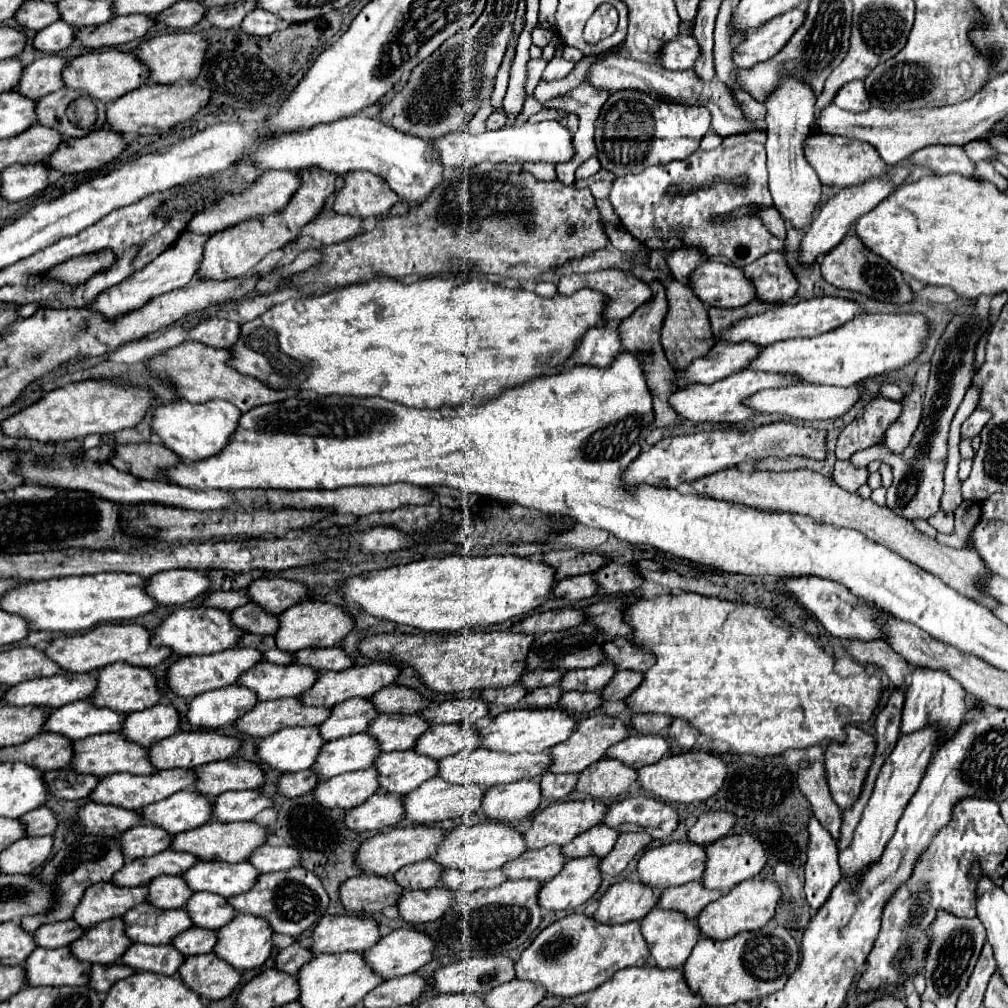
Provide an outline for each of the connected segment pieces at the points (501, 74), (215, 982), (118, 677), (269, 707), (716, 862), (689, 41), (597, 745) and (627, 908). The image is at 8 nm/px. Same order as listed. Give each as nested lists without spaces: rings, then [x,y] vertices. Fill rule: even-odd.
[[[511,41],[509,47],[507,47],[507,53],[503,57],[503,63],[497,71],[497,81],[495,81],[495,89],[493,89],[493,97],[491,97],[491,103],[497,105],[501,109],[501,103],[503,103],[503,97],[505,97],[505,91],[507,91],[507,83],[509,83],[509,71],[511,71],[511,65],[513,65],[513,59],[515,59],[515,49],[517,49],[517,41]]]
[[[215,953],[187,957],[179,969],[179,975],[185,985],[199,993],[205,1001],[219,1001],[231,995],[241,983],[241,973]]]
[[[115,663],[115,665],[107,665],[103,669],[97,671],[97,691],[91,695],[91,701],[95,705],[103,705],[103,707],[111,707],[115,711],[121,713],[131,713],[131,711],[143,711],[149,709],[153,705],[157,705],[163,697],[163,693],[157,687],[157,679],[149,669],[143,667],[135,667],[129,663]]]
[[[299,697],[273,699],[273,701],[261,701],[259,705],[255,705],[253,711],[243,715],[237,721],[237,729],[253,737],[267,737],[283,727],[321,725],[329,715],[331,709],[307,707],[301,703]]]
[[[731,833],[707,845],[707,871],[703,875],[703,883],[705,887],[711,889],[729,891],[741,881],[759,875],[765,865],[767,865],[767,849],[763,847],[763,841],[755,833]]]
[[[679,35],[671,41],[667,41],[661,51],[659,51],[659,59],[661,59],[661,67],[665,69],[687,69],[693,67],[695,61],[699,57],[699,45],[693,37],[689,35]]]
[[[599,713],[599,715],[591,715],[587,719],[581,719],[579,727],[571,735],[571,739],[567,739],[565,743],[555,745],[555,749],[549,749],[549,753],[555,755],[555,767],[551,767],[551,773],[579,773],[579,771],[587,769],[591,763],[595,763],[599,759],[605,759],[607,749],[611,745],[627,739],[627,737],[629,737],[629,729],[619,717]]]
[[[619,881],[607,889],[593,915],[601,923],[629,923],[641,921],[659,901],[653,887],[641,881]]]

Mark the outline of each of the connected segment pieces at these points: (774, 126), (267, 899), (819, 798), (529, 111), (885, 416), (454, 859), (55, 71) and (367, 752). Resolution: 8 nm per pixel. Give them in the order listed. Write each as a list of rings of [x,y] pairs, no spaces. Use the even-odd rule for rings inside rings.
[[[783,77],[775,91],[765,101],[767,107],[767,169],[769,169],[769,193],[781,217],[795,229],[805,229],[817,207],[823,203],[823,185],[803,155],[803,139],[811,131],[815,119],[815,93],[813,89],[795,77]]]
[[[295,867],[295,871],[263,873],[251,891],[231,897],[229,903],[237,909],[237,913],[251,913],[267,919],[275,933],[299,937],[323,917],[329,907],[329,895],[315,873],[303,867]]]
[[[815,761],[815,763],[811,763],[811,767],[803,769],[797,777],[797,783],[799,783],[799,789],[803,791],[803,795],[809,799],[819,823],[831,833],[833,839],[839,839],[843,811],[837,807],[837,803],[833,801],[833,797],[829,793],[823,763]]]
[[[529,95],[523,104],[523,108],[515,120],[515,125],[524,125],[531,115],[542,110],[543,106],[537,103],[537,99],[533,95]]]
[[[885,397],[871,399],[863,413],[841,431],[837,439],[837,459],[849,459],[855,451],[881,443],[883,431],[899,417],[899,411],[901,403],[897,401]]]
[[[485,821],[473,827],[459,825],[453,831],[449,831],[443,839],[443,843],[437,849],[437,855],[433,861],[443,863],[447,869],[477,869],[477,871],[487,871],[487,869],[499,869],[505,863],[521,857],[527,851],[527,845],[523,841],[523,833],[519,833],[515,827],[509,823],[501,821]]]
[[[47,55],[43,59],[33,61],[29,67],[25,67],[17,91],[35,101],[53,91],[59,91],[63,87],[61,73],[69,65],[69,61],[71,61],[69,57],[61,55]]]
[[[369,733],[349,735],[343,739],[325,743],[323,755],[319,755],[319,761],[315,761],[313,771],[321,779],[329,779],[347,771],[367,769],[367,767],[373,767],[379,753],[381,749],[373,735]],[[335,769],[347,769],[347,771],[335,771]]]

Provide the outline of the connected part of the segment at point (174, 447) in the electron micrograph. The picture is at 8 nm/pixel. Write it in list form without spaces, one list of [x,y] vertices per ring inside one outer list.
[[[177,399],[171,403],[155,405],[151,409],[151,431],[177,457],[181,457],[185,463],[193,463],[217,455],[217,451],[221,451],[229,443],[239,417],[241,411],[233,403],[223,399],[211,399],[207,403],[189,403],[185,399]]]

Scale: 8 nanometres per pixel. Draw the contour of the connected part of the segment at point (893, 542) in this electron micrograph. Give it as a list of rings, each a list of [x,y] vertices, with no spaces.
[[[723,469],[715,471],[711,475],[705,475],[701,479],[695,479],[689,483],[697,493],[709,495],[713,499],[727,499],[739,505],[747,507],[759,507],[759,509],[773,509],[773,511],[791,511],[801,515],[811,515],[817,523],[831,523],[839,527],[849,527],[861,531],[867,539],[885,545],[887,549],[903,555],[905,559],[911,559],[911,563],[923,567],[925,571],[939,575],[949,587],[955,591],[967,595],[969,599],[975,599],[977,603],[983,603],[985,607],[997,607],[995,599],[987,599],[985,595],[979,595],[975,591],[975,575],[991,575],[983,567],[983,561],[975,551],[971,549],[951,549],[947,545],[937,543],[935,539],[927,537],[925,533],[917,531],[909,519],[903,519],[901,515],[895,515],[889,507],[881,507],[873,503],[871,499],[861,499],[857,493],[843,491],[833,479],[823,477],[815,471],[739,471],[739,469]]]

